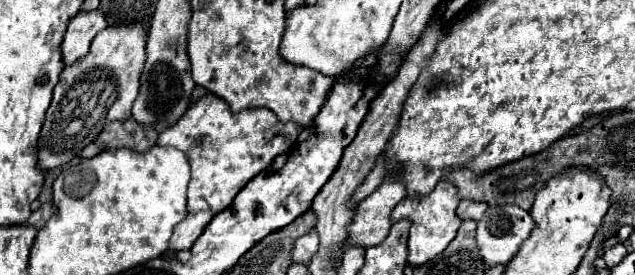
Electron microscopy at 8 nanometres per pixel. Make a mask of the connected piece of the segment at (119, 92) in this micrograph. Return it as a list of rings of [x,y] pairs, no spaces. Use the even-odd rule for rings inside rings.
[[[109,26],[95,36],[87,58],[75,62],[75,66],[63,68],[61,82],[53,90],[53,100],[37,142],[39,170],[47,172],[71,162],[109,122],[127,120],[131,116],[145,64],[145,42],[147,30],[139,30],[139,26]]]

